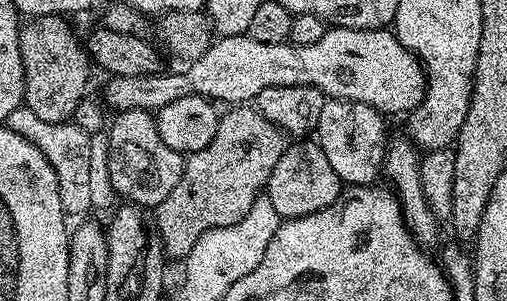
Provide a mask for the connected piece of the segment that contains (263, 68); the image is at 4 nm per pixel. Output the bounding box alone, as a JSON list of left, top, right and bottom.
[105,25,427,115]

